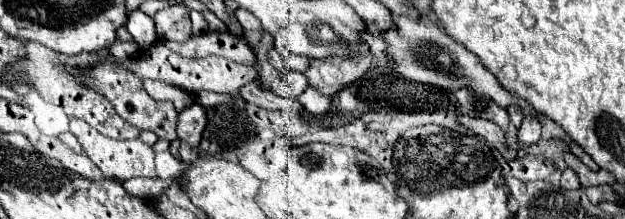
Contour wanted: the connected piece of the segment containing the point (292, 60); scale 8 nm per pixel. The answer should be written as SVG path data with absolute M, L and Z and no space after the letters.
M288 55L284 57L286 59L286 65L290 71L302 71L306 69L306 65L310 63L310 57L296 57L296 55Z

